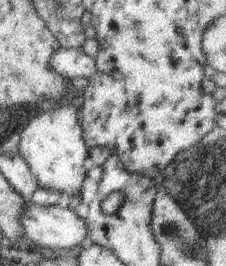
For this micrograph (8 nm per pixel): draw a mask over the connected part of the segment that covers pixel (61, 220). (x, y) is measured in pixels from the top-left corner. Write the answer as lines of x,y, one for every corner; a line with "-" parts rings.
32,202
24,205
24,212
20,217
20,224
24,227
24,237
39,247
53,249
71,249
76,245
81,247
81,241
88,237
88,225
83,214
76,214
74,210
66,207
64,202
57,206
42,206

